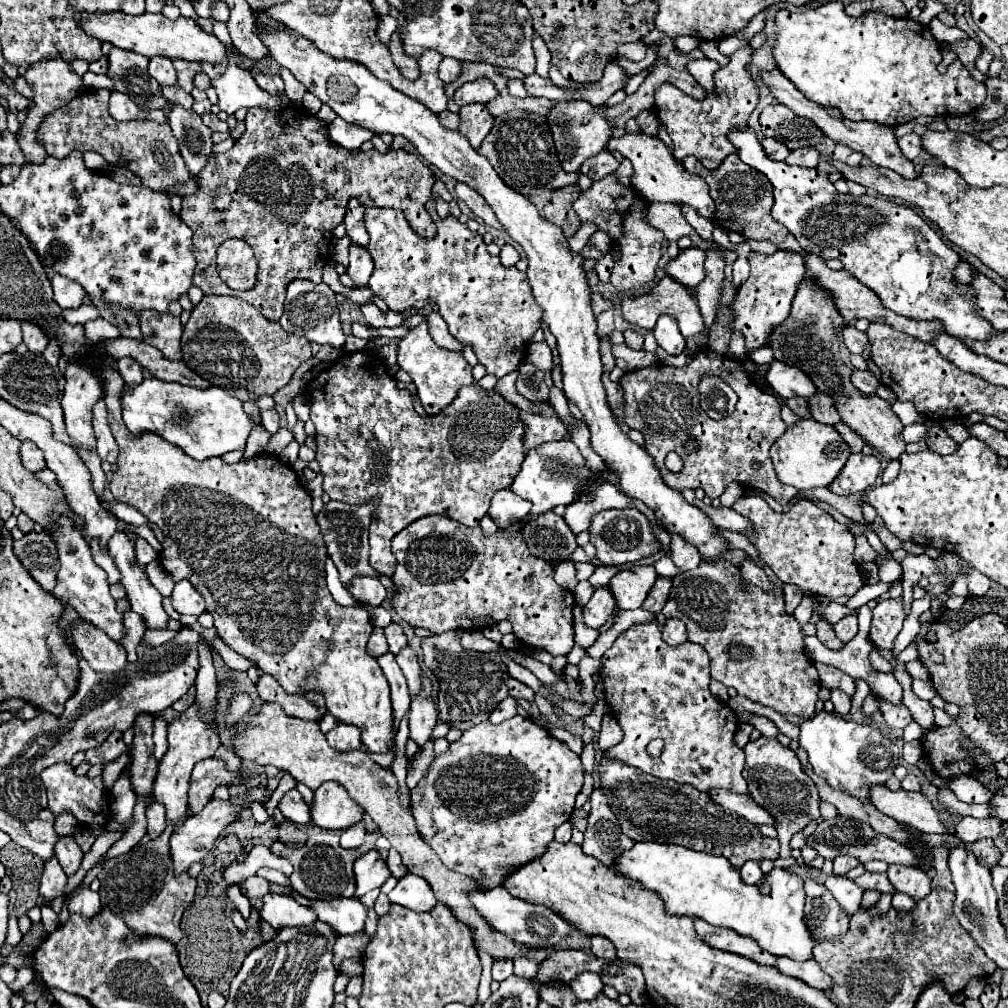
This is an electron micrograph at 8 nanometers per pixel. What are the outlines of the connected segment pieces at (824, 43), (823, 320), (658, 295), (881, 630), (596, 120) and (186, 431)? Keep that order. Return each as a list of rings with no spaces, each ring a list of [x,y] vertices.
[[[827,2],[819,8],[805,12],[777,12],[777,42],[773,56],[779,70],[789,78],[805,98],[837,108],[843,118],[869,120],[885,126],[903,124],[919,116],[963,116],[973,114],[985,100],[985,82],[975,82],[961,62],[953,62],[943,74],[937,70],[941,62],[941,50],[929,28],[909,20],[891,18],[887,14],[869,12],[865,16],[847,16],[841,2]]]
[[[805,278],[799,284],[791,314],[781,326],[773,330],[769,348],[773,350],[775,360],[803,370],[819,390],[829,394],[847,426],[851,426],[861,438],[871,442],[871,446],[877,448],[877,452],[881,452],[887,460],[897,460],[905,452],[905,440],[901,434],[903,424],[883,398],[865,396],[851,384],[851,370],[839,358],[837,340],[837,334],[845,326],[845,320],[841,318],[833,296],[827,290],[815,288],[815,284],[817,282],[813,282],[811,278]]]
[[[669,276],[661,278],[659,284],[649,294],[643,294],[643,296],[621,296],[621,316],[623,316],[623,320],[627,320],[633,326],[639,326],[643,330],[653,330],[657,318],[663,316],[663,314],[669,314],[669,316],[673,316],[677,320],[677,324],[681,328],[681,334],[685,338],[693,336],[693,334],[699,334],[703,330],[703,318],[701,318],[697,300],[689,294],[687,286],[675,282]]]
[[[887,598],[877,604],[873,610],[873,622],[871,622],[871,640],[877,648],[893,650],[895,638],[903,628],[905,620],[905,608],[903,598]]]
[[[573,100],[573,102],[555,102],[553,110],[549,114],[549,126],[555,138],[557,146],[557,156],[561,160],[563,170],[567,172],[577,172],[579,166],[601,152],[611,138],[611,124],[609,120],[599,112],[599,108],[583,102],[583,100]]]
[[[151,376],[137,386],[123,386],[121,408],[123,422],[131,434],[159,434],[167,442],[179,446],[193,460],[223,456],[231,450],[245,448],[247,436],[255,426],[255,422],[251,422],[251,418],[243,412],[243,402],[219,386],[199,390]]]

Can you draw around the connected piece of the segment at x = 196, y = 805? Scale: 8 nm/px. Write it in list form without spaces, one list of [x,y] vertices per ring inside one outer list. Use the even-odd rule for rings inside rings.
[[[205,758],[193,768],[191,776],[191,788],[189,788],[189,806],[197,814],[213,796],[213,790],[217,786],[233,786],[241,784],[247,778],[257,778],[253,770],[239,768],[239,770],[227,770],[225,762],[221,758]]]

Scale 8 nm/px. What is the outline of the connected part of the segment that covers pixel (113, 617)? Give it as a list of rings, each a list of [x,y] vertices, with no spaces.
[[[61,516],[59,520],[59,528],[57,530],[49,530],[51,538],[57,542],[59,548],[59,562],[61,562],[61,570],[57,576],[57,586],[53,590],[53,594],[65,604],[71,606],[73,610],[77,610],[77,614],[87,620],[93,622],[97,628],[105,630],[109,634],[109,638],[121,642],[123,634],[125,634],[125,626],[123,626],[123,616],[117,612],[115,608],[115,598],[111,598],[109,592],[109,584],[107,584],[107,574],[103,568],[99,568],[93,562],[91,556],[91,548],[87,544],[87,540],[83,538],[81,532],[73,530],[73,522],[67,516]]]

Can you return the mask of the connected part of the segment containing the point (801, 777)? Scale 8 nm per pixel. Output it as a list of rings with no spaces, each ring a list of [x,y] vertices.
[[[757,738],[745,748],[745,770],[743,778],[747,780],[749,796],[763,806],[775,820],[777,840],[781,844],[781,858],[791,856],[789,840],[793,834],[801,832],[811,820],[819,820],[819,794],[813,780],[801,770],[799,758],[791,748],[785,748],[775,738]]]

